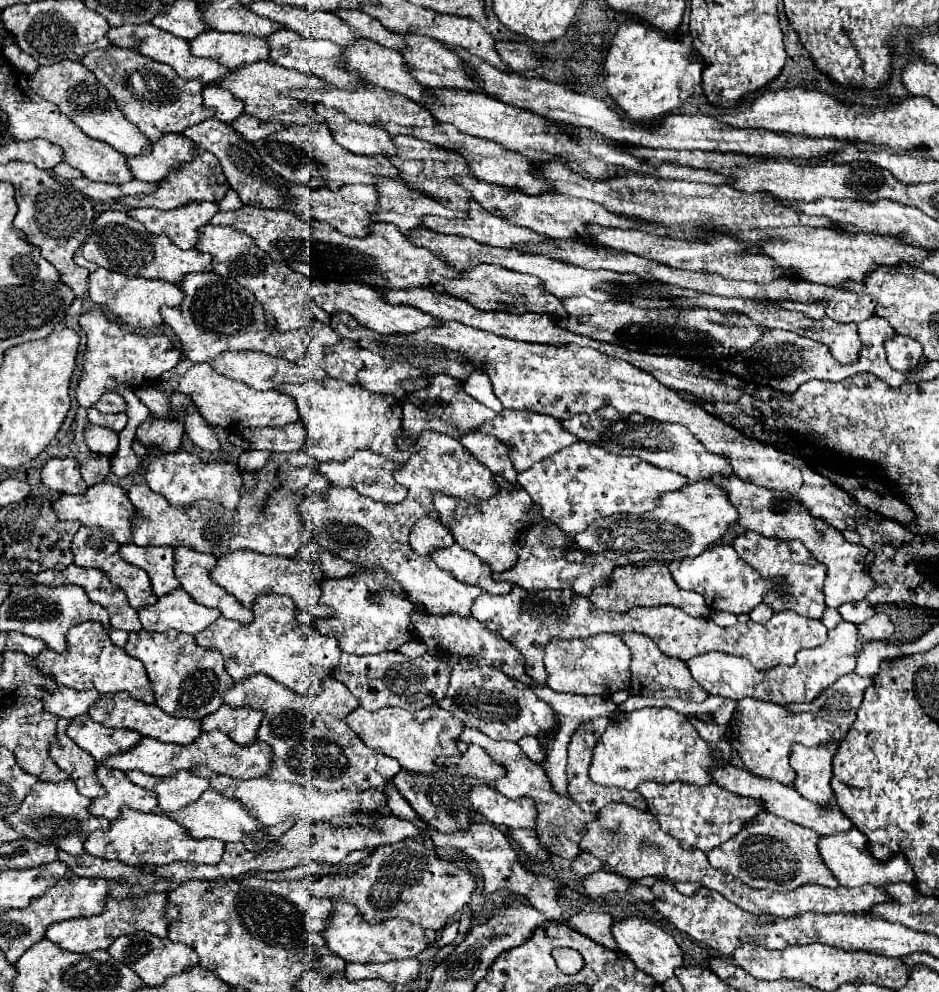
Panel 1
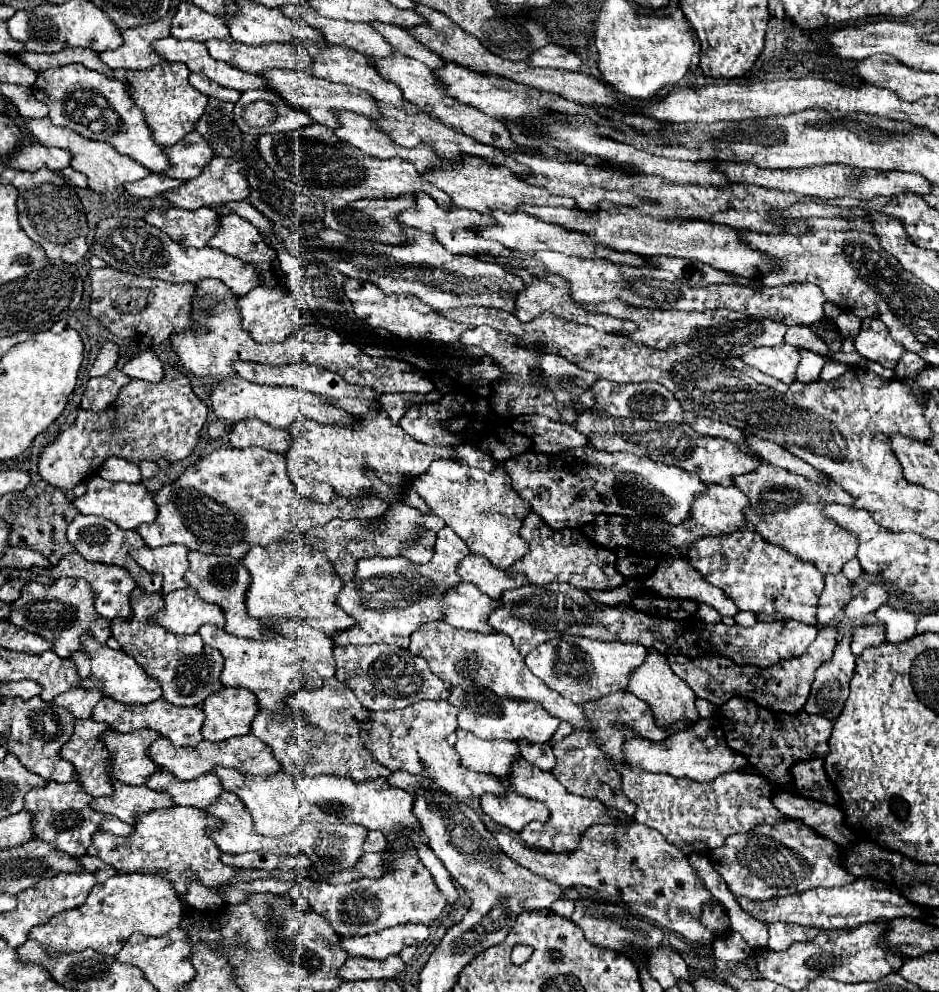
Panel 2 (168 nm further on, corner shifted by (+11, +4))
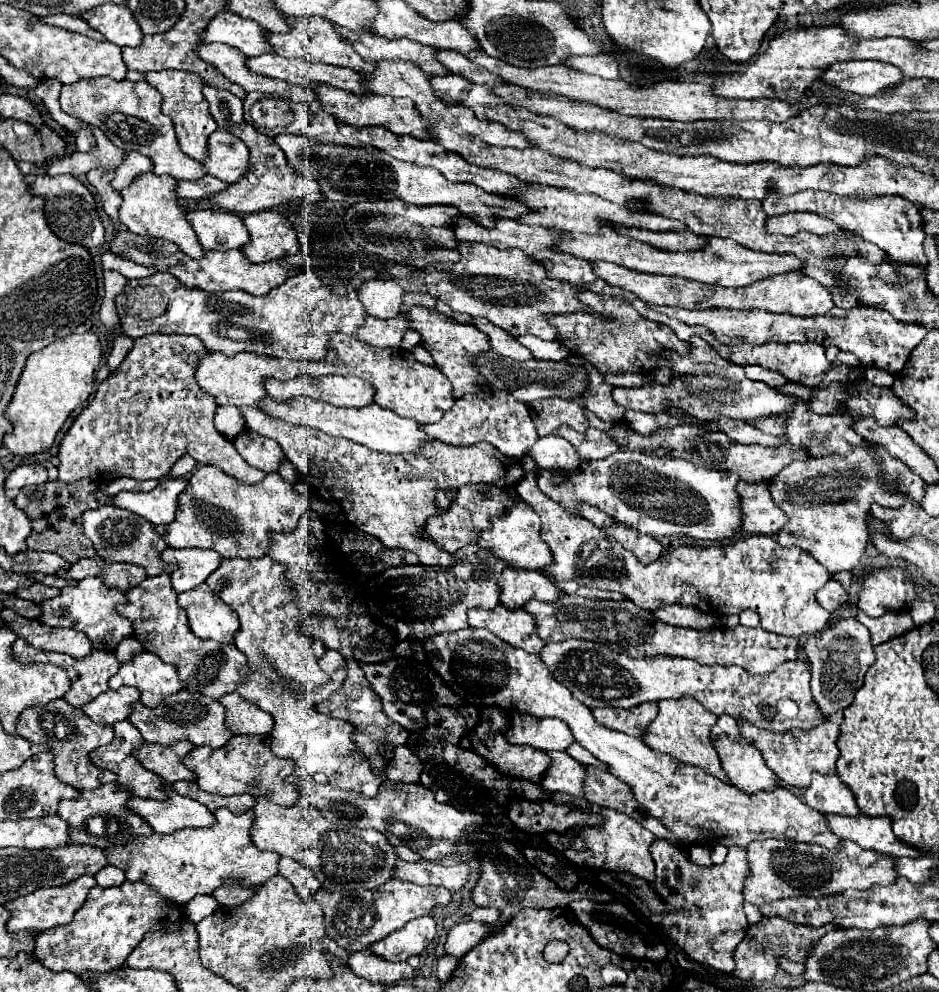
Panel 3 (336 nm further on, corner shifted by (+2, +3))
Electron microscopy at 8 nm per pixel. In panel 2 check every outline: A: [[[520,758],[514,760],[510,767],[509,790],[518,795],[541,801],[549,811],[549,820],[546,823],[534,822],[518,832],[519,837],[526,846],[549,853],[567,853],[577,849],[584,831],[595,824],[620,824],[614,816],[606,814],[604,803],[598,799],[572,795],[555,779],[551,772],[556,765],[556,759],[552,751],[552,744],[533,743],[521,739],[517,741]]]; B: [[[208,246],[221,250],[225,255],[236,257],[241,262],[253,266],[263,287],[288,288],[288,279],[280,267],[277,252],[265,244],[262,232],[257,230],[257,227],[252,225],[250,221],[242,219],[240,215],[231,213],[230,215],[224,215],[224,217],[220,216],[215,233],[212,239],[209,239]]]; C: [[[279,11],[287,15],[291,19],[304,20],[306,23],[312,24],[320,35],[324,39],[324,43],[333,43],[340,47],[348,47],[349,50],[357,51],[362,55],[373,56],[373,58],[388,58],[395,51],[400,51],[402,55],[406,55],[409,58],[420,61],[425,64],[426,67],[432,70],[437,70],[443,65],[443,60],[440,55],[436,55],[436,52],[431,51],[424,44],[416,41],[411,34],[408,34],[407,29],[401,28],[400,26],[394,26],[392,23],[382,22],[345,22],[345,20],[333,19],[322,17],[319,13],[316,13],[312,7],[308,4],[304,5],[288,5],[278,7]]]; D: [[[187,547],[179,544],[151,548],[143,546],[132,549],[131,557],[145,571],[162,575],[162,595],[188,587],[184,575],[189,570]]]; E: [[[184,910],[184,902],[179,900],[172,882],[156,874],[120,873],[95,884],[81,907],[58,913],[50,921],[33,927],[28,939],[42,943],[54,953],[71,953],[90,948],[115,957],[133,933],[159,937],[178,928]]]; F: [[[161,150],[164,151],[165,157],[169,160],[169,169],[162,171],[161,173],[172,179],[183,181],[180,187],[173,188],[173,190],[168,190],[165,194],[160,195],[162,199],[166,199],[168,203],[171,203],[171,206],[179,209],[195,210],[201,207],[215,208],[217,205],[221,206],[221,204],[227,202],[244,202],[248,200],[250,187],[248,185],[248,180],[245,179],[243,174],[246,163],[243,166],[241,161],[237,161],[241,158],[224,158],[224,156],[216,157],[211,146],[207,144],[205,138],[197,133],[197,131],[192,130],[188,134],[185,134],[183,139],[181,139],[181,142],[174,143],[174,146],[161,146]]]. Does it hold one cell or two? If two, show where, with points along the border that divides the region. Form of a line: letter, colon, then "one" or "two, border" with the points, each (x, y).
A: two, border (520, 758), (522, 757), (538, 768), (550, 771)
B: one
C: two, border (367, 24), (370, 24), (395, 50)
D: one
E: one
F: two, border (214, 155), (195, 177), (183, 181)

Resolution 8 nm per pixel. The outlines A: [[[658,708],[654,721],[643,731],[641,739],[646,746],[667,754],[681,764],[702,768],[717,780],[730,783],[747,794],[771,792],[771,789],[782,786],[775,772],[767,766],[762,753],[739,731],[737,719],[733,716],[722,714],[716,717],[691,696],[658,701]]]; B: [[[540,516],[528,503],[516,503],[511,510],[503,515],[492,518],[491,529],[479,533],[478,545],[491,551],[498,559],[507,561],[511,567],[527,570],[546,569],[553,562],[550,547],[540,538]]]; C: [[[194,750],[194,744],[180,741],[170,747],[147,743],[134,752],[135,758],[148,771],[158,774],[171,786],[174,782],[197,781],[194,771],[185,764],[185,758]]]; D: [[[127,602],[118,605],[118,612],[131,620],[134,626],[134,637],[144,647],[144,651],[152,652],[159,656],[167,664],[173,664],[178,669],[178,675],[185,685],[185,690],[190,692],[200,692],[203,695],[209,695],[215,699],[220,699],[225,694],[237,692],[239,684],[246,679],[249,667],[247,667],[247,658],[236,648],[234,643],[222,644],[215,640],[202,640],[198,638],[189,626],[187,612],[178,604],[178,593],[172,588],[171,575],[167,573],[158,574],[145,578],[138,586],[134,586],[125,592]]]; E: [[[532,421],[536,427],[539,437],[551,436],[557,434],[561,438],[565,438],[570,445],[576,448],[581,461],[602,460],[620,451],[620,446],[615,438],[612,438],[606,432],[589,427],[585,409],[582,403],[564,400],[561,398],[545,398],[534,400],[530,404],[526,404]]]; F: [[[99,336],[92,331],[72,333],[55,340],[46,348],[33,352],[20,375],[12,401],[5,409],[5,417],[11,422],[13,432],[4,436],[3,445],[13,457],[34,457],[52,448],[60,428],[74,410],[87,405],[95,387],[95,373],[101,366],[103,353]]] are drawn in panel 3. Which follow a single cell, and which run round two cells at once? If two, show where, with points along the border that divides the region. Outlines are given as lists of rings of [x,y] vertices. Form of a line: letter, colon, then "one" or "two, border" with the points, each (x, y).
A: two, border (717, 717), (711, 727), (709, 738), (729, 782)
B: one
C: one
D: one
E: two, border (589, 427), (581, 432), (562, 425), (556, 433)
F: one

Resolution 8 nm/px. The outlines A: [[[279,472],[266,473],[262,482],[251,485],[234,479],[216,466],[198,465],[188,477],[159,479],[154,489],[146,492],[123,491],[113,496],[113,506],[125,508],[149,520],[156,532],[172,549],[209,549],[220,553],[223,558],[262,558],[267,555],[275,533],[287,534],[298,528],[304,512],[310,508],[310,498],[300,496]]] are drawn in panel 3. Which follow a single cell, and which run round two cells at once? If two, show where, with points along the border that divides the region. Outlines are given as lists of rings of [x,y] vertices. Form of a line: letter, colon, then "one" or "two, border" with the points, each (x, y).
A: two, border (188, 477), (188, 485), (178, 497), (173, 520), (155, 527)

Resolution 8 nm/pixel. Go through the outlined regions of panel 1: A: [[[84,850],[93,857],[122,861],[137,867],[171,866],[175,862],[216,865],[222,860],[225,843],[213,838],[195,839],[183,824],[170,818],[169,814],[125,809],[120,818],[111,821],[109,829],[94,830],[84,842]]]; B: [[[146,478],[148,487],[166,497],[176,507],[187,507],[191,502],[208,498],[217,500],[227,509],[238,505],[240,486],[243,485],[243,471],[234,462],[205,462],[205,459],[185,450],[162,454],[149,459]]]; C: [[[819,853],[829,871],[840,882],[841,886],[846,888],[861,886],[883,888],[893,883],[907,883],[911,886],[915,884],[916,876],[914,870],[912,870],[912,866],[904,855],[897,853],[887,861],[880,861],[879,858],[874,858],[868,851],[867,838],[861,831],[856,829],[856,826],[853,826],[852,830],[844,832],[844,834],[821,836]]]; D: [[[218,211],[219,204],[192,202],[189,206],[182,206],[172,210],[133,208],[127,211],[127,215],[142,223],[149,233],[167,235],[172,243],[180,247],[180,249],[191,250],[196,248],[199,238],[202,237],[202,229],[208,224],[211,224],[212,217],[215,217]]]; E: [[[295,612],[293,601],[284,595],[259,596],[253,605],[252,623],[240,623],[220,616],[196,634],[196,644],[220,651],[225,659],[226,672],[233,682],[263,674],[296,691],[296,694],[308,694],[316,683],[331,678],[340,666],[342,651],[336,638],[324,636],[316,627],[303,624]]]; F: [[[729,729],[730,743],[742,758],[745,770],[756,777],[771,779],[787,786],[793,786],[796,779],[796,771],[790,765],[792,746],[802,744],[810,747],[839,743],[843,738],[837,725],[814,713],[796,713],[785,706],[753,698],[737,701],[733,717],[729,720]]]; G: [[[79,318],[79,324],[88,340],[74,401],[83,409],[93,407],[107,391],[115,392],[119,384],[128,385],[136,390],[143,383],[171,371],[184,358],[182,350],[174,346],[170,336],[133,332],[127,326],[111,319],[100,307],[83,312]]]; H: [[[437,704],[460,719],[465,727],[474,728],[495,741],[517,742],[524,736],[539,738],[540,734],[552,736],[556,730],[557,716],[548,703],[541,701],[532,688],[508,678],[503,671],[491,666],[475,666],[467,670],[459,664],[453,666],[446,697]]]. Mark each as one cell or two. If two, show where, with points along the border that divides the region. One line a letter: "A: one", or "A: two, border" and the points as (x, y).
A: one
B: one
C: one
D: one
E: one
F: one
G: one
H: one

